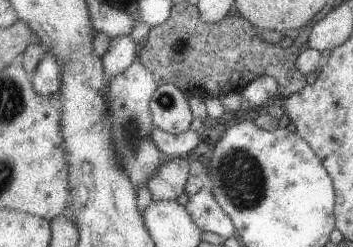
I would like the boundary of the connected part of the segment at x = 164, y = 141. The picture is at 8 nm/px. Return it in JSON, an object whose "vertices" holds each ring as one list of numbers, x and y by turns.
{"vertices":[[156,128,153,133,154,143,163,151,167,158,191,157,194,148,200,144,206,132,204,129,188,130,180,135,170,135,161,129]]}

